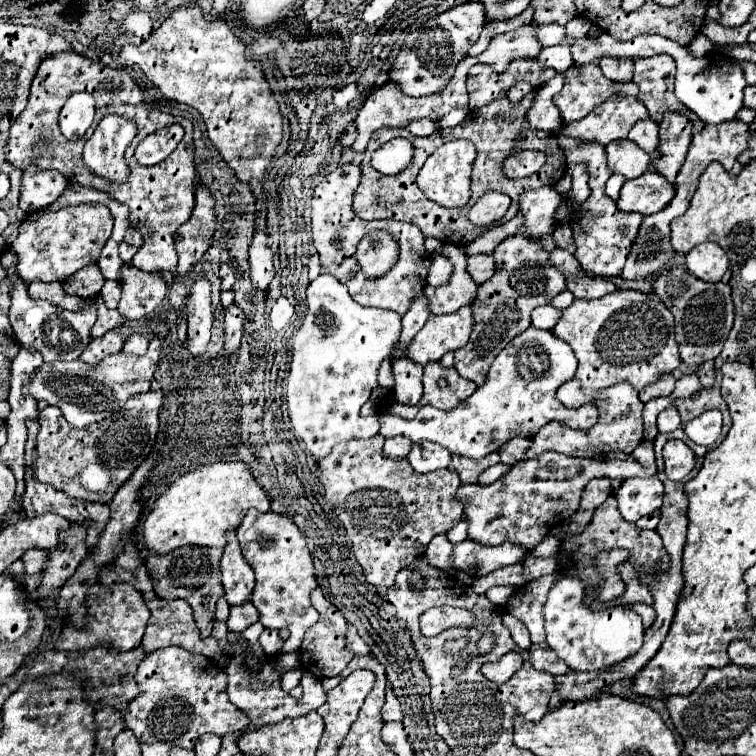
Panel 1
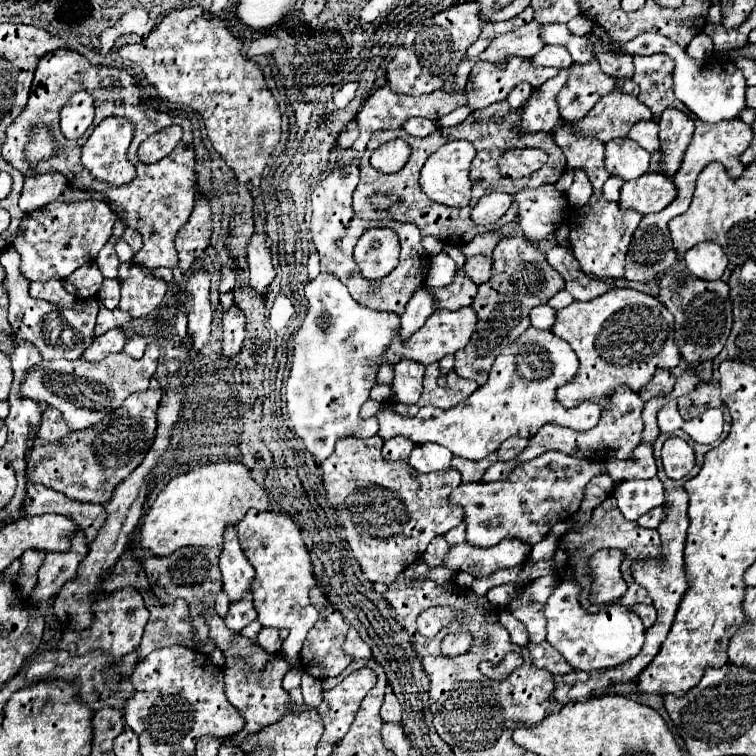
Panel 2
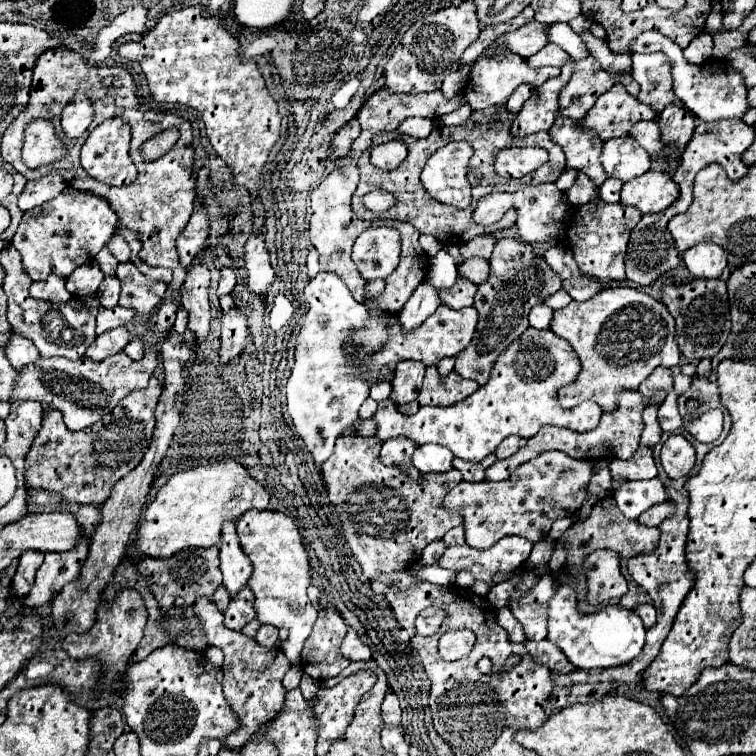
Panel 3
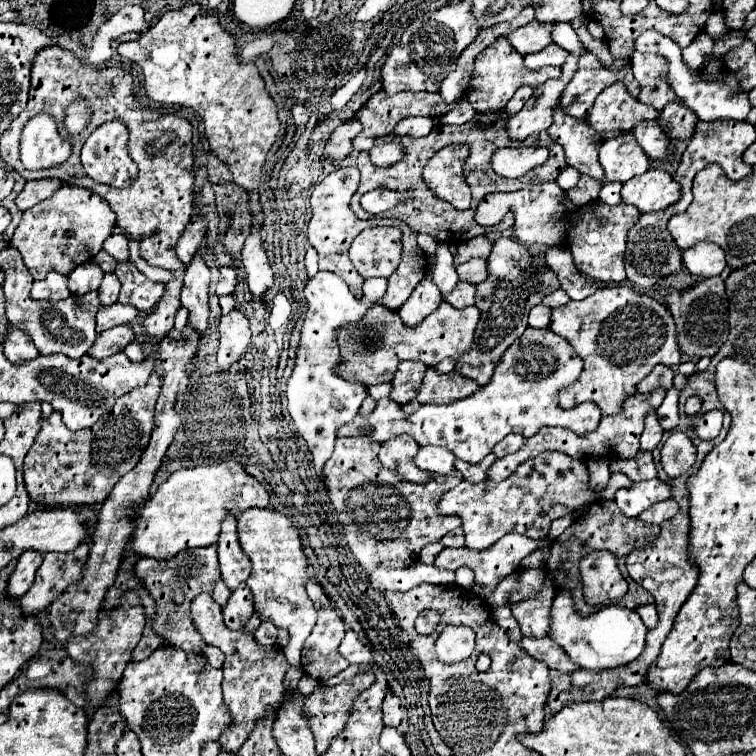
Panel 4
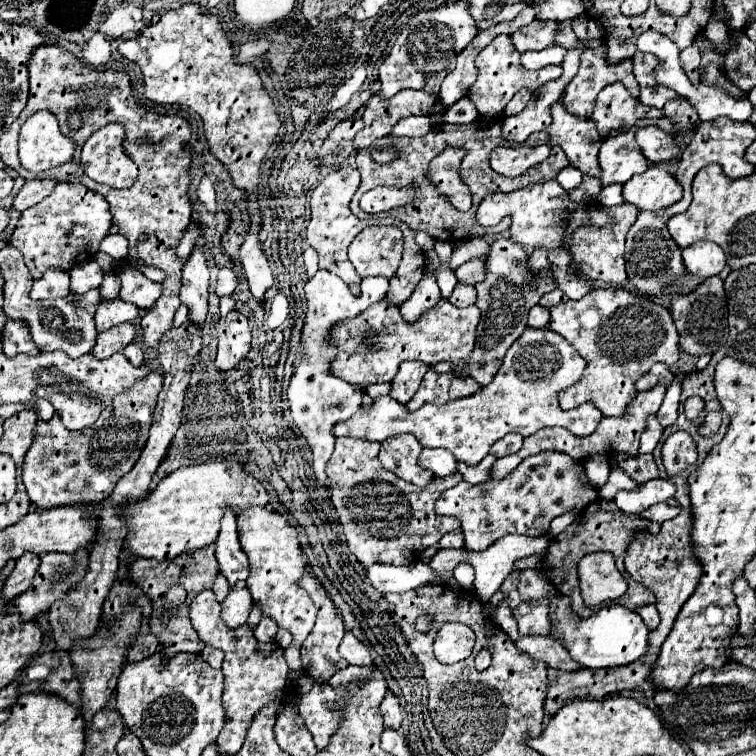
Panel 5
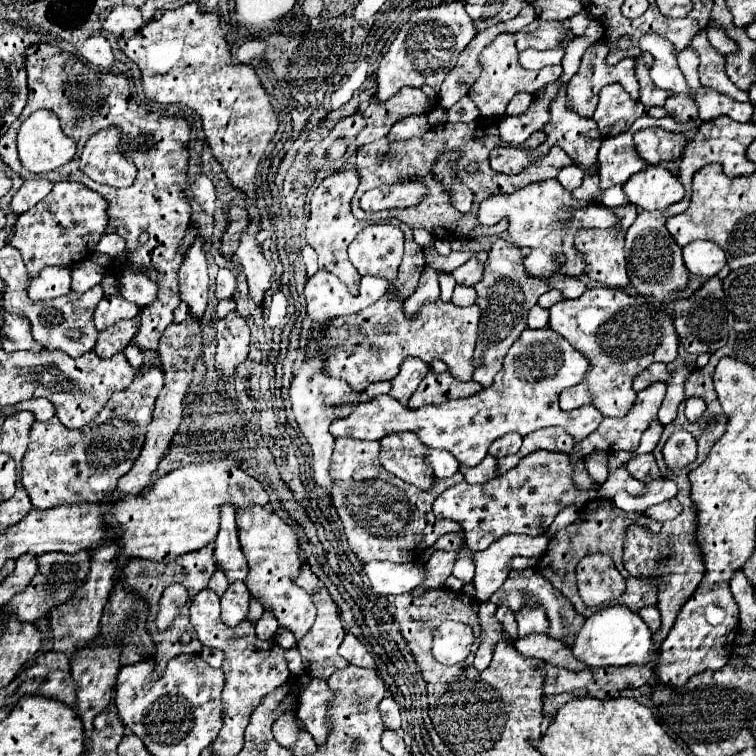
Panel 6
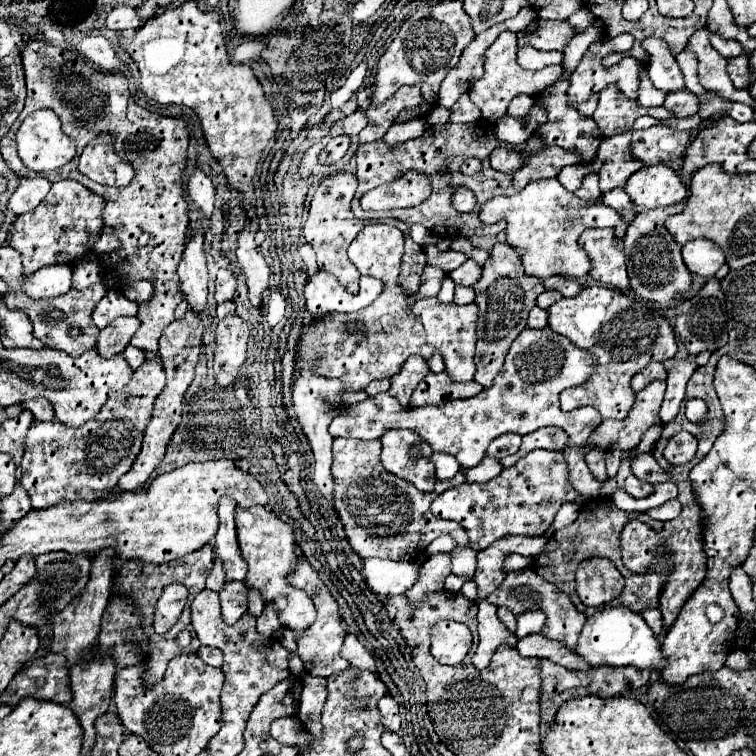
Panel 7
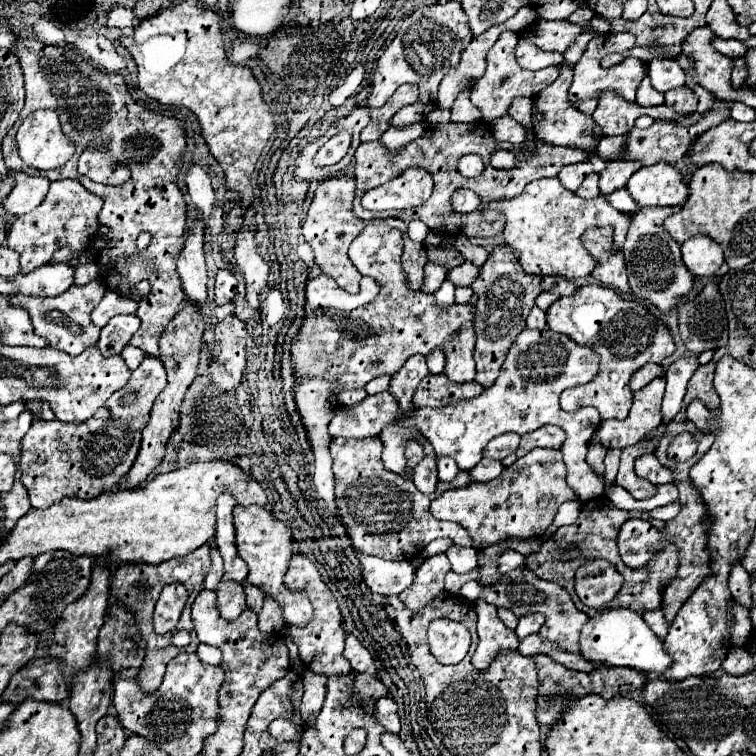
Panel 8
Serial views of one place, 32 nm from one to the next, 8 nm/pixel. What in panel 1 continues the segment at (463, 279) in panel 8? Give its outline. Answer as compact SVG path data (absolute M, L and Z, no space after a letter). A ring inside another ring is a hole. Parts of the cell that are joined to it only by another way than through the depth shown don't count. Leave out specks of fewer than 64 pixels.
M486 254L470 256L466 270L468 270L468 274L472 276L472 280L476 284L484 284L494 274L494 258L492 256L486 256Z

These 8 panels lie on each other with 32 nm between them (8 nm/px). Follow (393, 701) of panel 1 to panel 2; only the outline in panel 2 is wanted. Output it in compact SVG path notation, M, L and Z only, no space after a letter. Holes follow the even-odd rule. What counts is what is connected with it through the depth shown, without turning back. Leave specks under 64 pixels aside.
M386 692L384 704L382 704L382 720L384 722L394 722L394 724L401 723L402 709L398 704L398 698L394 696L394 692Z

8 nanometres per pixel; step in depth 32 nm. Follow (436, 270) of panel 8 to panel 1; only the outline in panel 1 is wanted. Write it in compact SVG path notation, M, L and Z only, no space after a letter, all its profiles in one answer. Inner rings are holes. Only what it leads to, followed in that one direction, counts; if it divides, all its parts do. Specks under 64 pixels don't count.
M424 294L412 300L408 312L402 316L402 334L400 334L400 344L408 346L412 336L426 324L430 316L430 302L424 300Z

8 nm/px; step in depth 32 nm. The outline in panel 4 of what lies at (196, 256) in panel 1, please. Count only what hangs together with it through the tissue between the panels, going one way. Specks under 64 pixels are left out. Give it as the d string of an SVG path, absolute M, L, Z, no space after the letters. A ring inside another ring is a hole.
M194 216L188 228L184 230L182 238L176 244L176 254L178 258L188 264L190 258L196 254L196 250L204 244L204 232L206 232L206 222L202 216Z

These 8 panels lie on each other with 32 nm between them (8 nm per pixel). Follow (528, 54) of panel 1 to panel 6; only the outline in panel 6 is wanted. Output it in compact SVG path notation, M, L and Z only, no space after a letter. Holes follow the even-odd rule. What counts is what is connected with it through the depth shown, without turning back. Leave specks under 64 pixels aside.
M536 18L532 24L522 28L520 32L514 34L518 50L534 48L534 50L552 50L552 48L562 48L564 36L570 30L564 26L564 22L546 22ZM402 88L382 104L378 104L378 100L372 98L370 106L364 110L364 118L368 124L364 130L360 130L356 140L374 142L378 138L384 138L390 132L392 124L396 124L400 118L424 114L426 110L430 110L430 106L430 100L422 94L420 88Z

